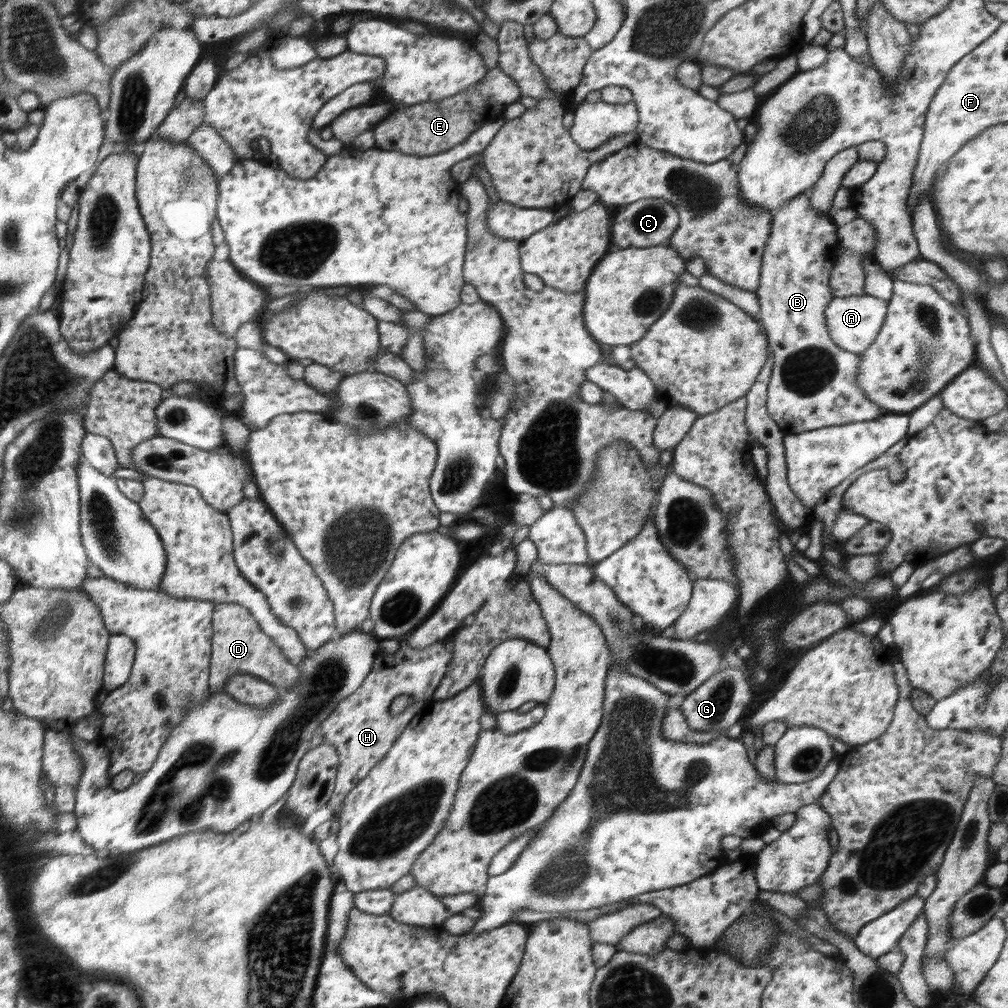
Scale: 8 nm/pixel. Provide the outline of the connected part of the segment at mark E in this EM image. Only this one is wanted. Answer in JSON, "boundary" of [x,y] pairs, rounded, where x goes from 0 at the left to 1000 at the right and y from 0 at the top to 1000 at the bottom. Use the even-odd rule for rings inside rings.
{"boundary":[[[491,65],[480,77],[462,89],[435,101],[419,101],[394,107],[389,114],[369,128],[373,148],[395,150],[407,154],[429,155],[446,149],[462,139],[478,123],[500,116],[504,103],[515,100],[517,91],[513,80]]]}

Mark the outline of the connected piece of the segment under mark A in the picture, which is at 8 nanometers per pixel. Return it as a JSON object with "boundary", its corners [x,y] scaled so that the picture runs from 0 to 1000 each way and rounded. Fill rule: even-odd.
{"boundary":[[[861,293],[826,295],[818,306],[819,324],[823,336],[837,348],[853,353],[867,340],[877,322],[880,312],[880,298]]]}

